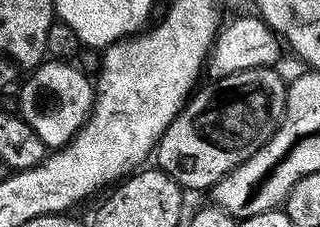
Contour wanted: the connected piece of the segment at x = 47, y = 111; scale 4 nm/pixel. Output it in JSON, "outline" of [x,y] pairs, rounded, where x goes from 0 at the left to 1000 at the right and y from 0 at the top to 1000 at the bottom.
{"outline":[[[144,264],[100,313],[63,379],[59,507],[109,573],[147,652],[209,639],[247,586],[278,524],[278,489],[291,480],[297,379],[281,330],[275,344],[247,295],[225,291],[216,273]]]}

